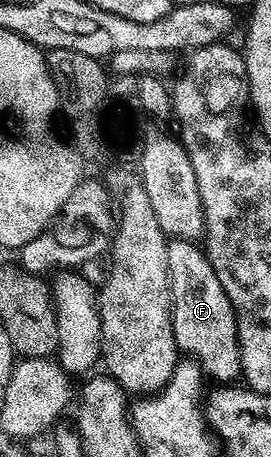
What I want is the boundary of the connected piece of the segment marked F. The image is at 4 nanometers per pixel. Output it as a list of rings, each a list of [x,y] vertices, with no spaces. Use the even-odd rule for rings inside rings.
[[[171,239],[167,245],[167,256],[171,278],[171,324],[176,347],[184,356],[198,363],[210,378],[212,375],[219,379],[215,381],[238,380],[243,369],[239,325],[233,305],[225,289],[221,289],[221,281],[217,281],[213,265],[207,260],[206,250],[190,240]]]

